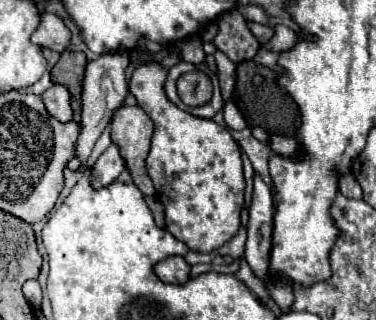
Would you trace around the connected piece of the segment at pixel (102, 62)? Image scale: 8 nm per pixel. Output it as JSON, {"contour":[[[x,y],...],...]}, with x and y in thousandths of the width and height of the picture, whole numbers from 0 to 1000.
{"contour":[[[311,159],[311,166],[279,166],[253,191],[231,197],[226,216],[226,253],[221,253],[221,347],[215,347],[215,422],[205,434],[205,491],[215,516],[231,503],[258,428],[269,409],[290,391],[301,353],[327,328],[338,303],[338,247],[332,247],[332,209],[343,203],[343,166]]]}

